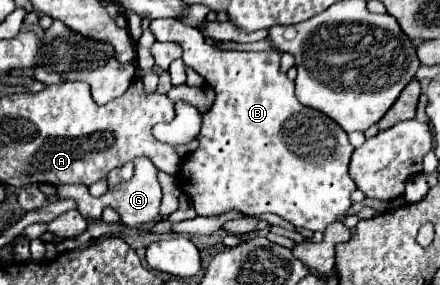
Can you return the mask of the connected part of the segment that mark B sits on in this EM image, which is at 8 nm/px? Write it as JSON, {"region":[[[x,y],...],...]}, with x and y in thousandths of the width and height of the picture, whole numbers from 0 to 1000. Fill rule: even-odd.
{"region":[[[393,63],[343,70],[339,98],[361,147],[411,154],[416,218],[457,260],[493,330],[484,372],[457,400],[448,526],[416,554],[411,611],[402,611],[411,674],[430,688],[452,758],[507,751],[520,737],[543,737],[561,758],[620,744],[675,800],[734,814],[770,758],[789,751],[798,674],[807,667],[807,639],[789,611],[802,512],[766,428],[725,386],[689,372],[670,344],[666,288],[634,253],[639,196],[630,182],[502,182],[461,140],[452,98]]]}

